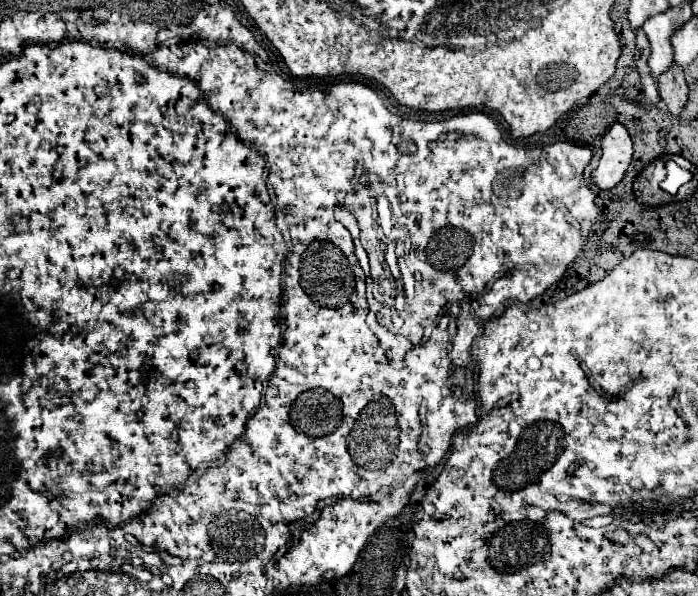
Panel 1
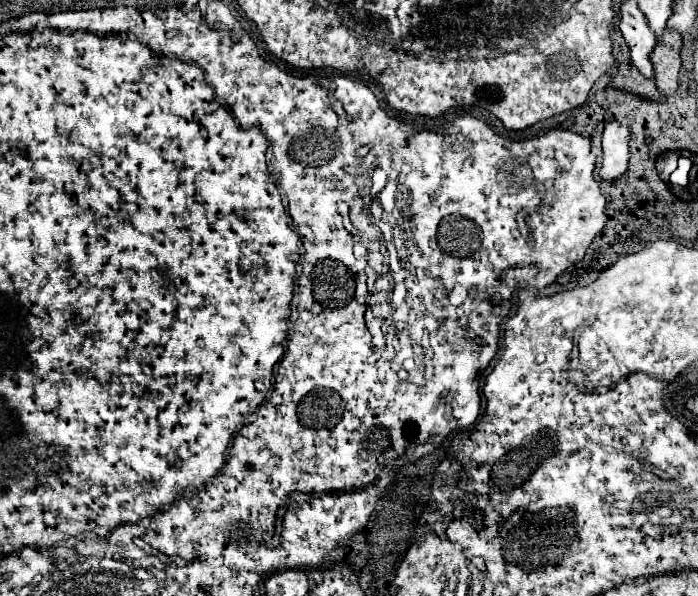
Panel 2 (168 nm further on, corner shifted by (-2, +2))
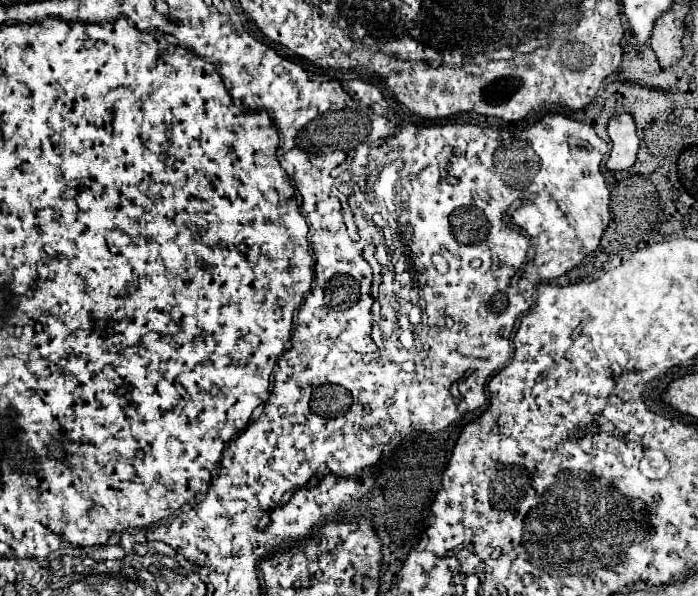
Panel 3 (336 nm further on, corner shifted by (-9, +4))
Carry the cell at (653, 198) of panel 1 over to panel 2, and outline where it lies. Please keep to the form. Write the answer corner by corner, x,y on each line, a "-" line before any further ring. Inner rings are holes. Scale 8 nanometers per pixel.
667,151
661,157
657,157
657,173
665,183
669,181
669,175
677,169
677,159
680,153
680,151

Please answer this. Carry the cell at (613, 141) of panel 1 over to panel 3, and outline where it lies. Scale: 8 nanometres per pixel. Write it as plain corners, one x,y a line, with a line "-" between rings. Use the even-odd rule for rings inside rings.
622,113
610,117
608,135
612,139
612,153
606,161
606,169
610,171
630,169
638,153
638,135
636,135
636,125
632,115

